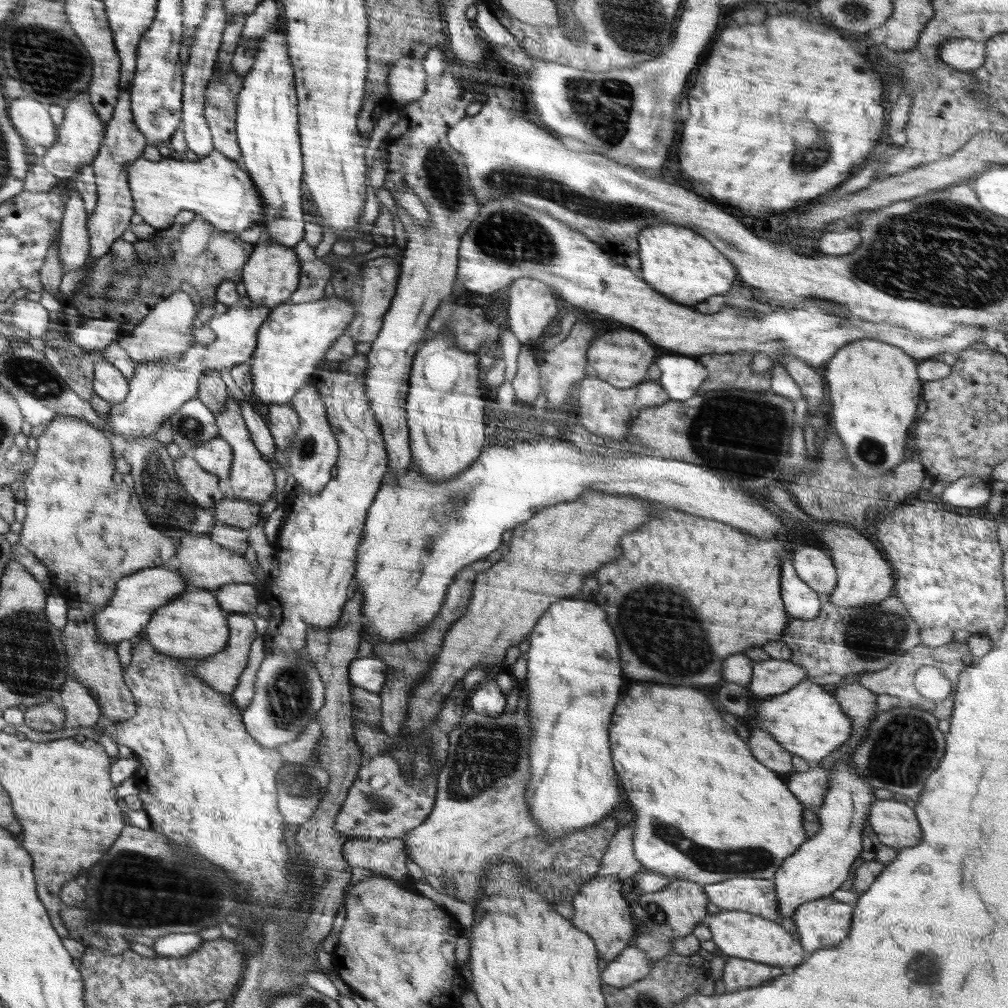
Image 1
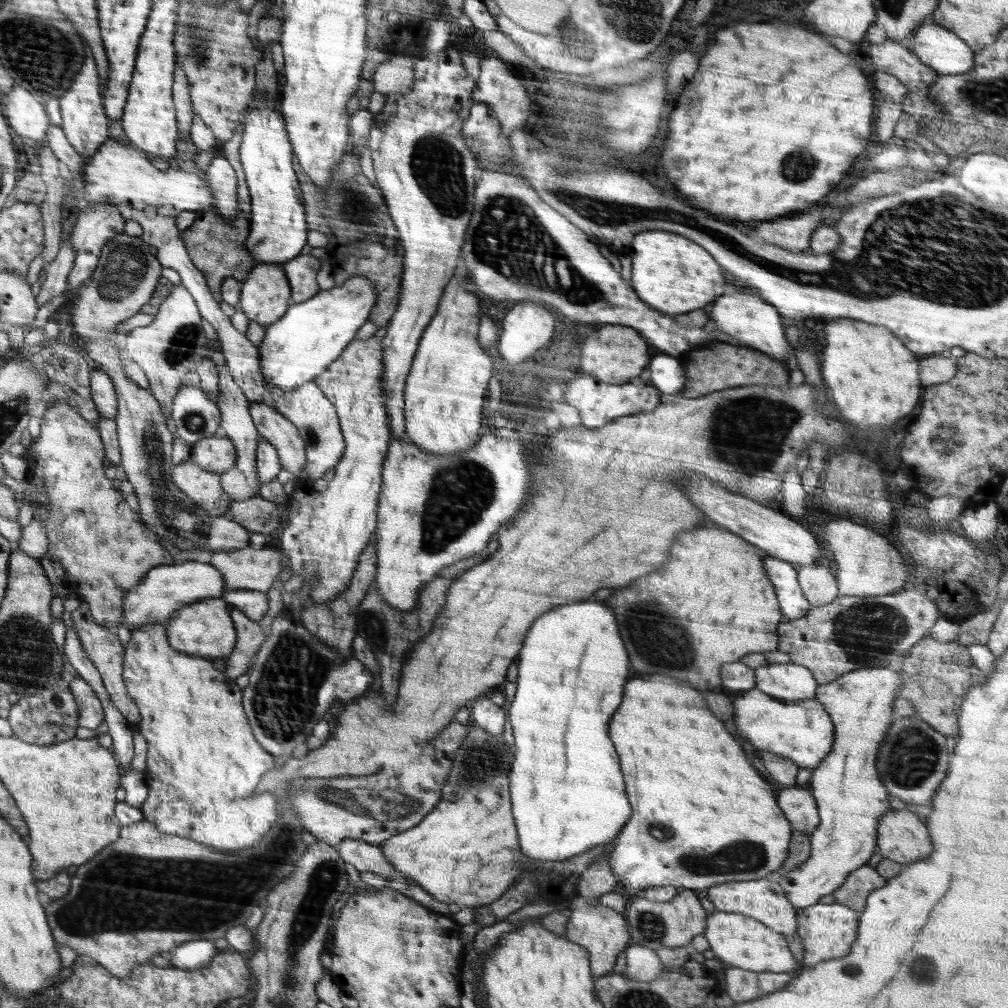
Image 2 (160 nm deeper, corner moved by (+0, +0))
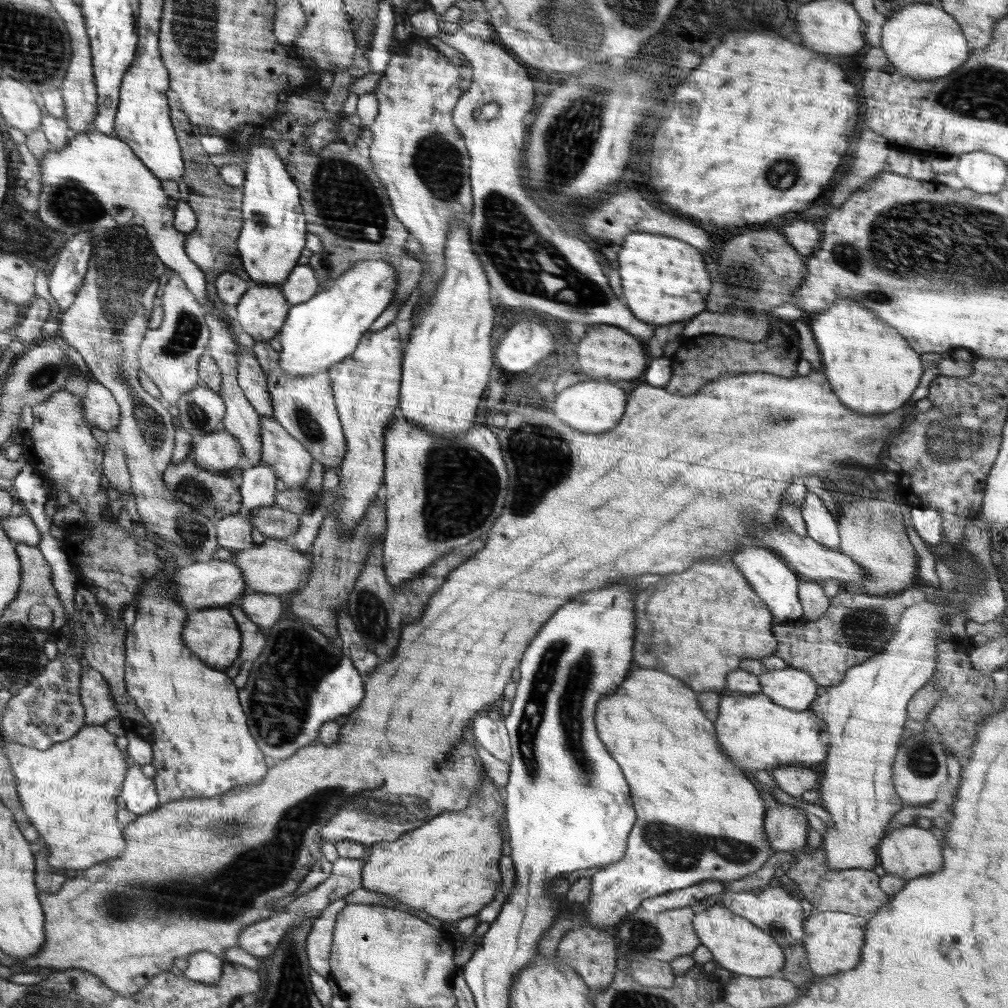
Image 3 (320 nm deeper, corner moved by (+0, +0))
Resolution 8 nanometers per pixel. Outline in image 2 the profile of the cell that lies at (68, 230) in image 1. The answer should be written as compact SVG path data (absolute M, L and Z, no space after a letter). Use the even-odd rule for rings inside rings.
M71 235L66 243L61 243L59 253L55 256L55 259L50 262L46 268L46 280L41 285L41 290L38 293L38 304L46 304L50 302L52 298L60 296L65 293L67 286L67 278L71 273L75 252L71 247Z

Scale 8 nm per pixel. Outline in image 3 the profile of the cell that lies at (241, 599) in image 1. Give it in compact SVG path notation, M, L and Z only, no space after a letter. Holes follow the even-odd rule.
M247 591L237 603L252 618L254 624L265 631L281 620L282 603L278 595Z

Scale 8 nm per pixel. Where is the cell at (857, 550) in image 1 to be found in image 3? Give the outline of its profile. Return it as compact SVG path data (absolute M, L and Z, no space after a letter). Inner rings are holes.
M858 496L847 500L845 511L837 522L838 551L852 558L867 572L867 576L851 589L868 595L884 596L914 586L912 582L918 580L917 556L907 534L905 514L908 510L910 509L898 506L893 498L888 496Z

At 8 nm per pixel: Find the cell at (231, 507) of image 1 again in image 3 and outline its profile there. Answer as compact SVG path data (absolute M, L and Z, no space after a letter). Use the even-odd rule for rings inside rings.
M278 505L254 509L247 516L253 528L262 532L268 539L287 540L299 530L300 517Z

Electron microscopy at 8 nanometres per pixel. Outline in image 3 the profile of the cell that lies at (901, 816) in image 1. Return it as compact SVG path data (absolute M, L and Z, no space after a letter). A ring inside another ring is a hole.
M911 822L907 827L901 826L886 833L880 841L880 864L883 872L902 877L905 882L918 879L920 876L930 875L942 870L942 844L931 831L923 829Z

